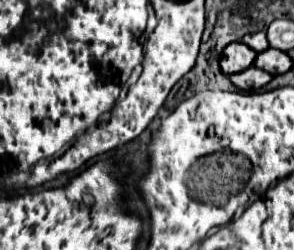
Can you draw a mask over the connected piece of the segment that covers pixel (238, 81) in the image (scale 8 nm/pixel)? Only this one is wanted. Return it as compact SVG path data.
M250 66L248 70L244 72L238 72L238 74L232 74L230 76L232 84L240 90L260 90L262 86L266 86L270 80L272 80L272 74L256 68L256 66Z

